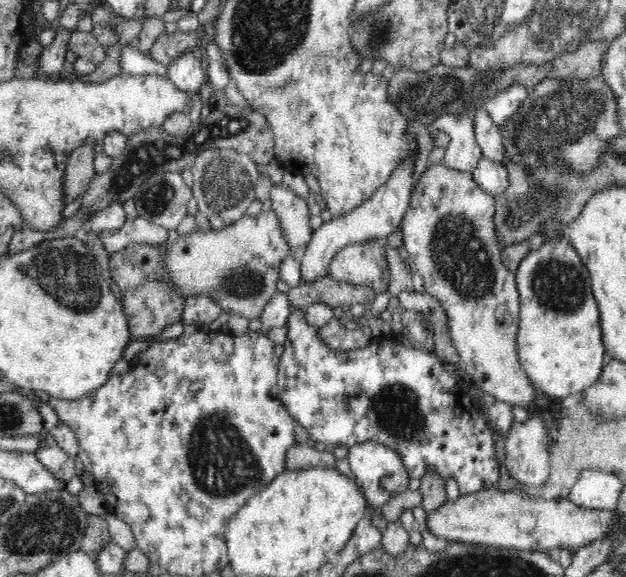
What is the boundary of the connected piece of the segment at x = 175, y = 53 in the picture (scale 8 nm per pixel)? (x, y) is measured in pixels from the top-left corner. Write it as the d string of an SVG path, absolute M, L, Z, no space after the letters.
M201 29L190 32L189 34L182 32L161 34L156 42L149 50L149 56L158 63L167 66L173 59L179 57L180 54L192 52L194 47L200 45L199 31Z

